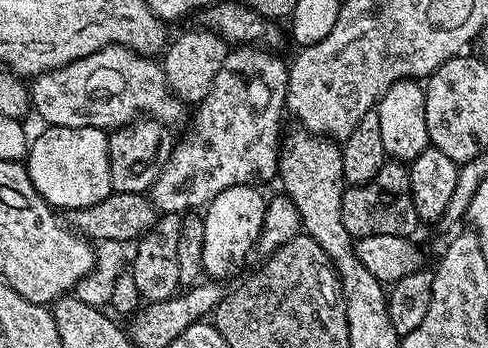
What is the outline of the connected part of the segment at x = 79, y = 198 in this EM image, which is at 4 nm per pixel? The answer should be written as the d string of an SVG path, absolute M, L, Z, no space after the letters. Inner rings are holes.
M49 125L36 139L31 139L26 165L34 188L49 206L60 212L98 204L98 200L106 200L106 196L114 192L110 184L108 134L98 127L66 128Z

